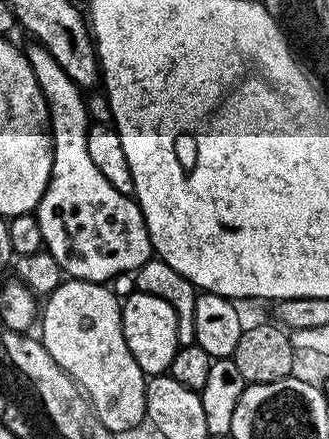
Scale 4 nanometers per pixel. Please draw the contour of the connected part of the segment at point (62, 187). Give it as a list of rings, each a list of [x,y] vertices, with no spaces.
[[[36,41],[24,48],[25,56],[29,58],[31,69],[41,86],[45,104],[49,110],[49,126],[53,137],[53,164],[51,177],[47,181],[47,189],[39,201],[35,212],[39,221],[39,233],[43,233],[44,250],[52,253],[55,261],[59,261],[62,272],[70,279],[82,279],[92,283],[108,284],[109,279],[116,275],[135,273],[154,254],[153,242],[141,212],[133,195],[124,195],[99,173],[99,168],[93,164],[87,153],[87,133],[91,120],[86,107],[86,96],[82,88],[73,83],[71,77],[59,67],[55,57]]]

